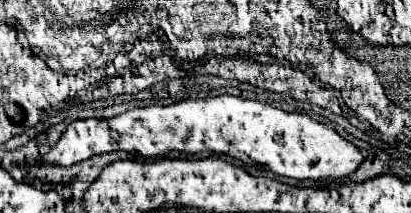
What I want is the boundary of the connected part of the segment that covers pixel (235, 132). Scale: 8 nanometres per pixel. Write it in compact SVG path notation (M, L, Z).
M220 95L210 99L188 99L170 106L138 107L110 119L72 121L44 155L44 163L70 165L118 149L140 153L142 157L162 157L170 151L200 153L212 149L236 157L246 165L250 159L276 175L292 179L342 177L352 173L364 159L360 151L334 129L306 115L286 113L252 99Z

